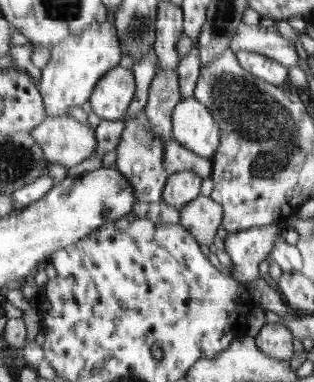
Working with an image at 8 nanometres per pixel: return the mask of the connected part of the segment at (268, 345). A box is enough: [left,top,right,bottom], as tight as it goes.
[254,323,291,361]

